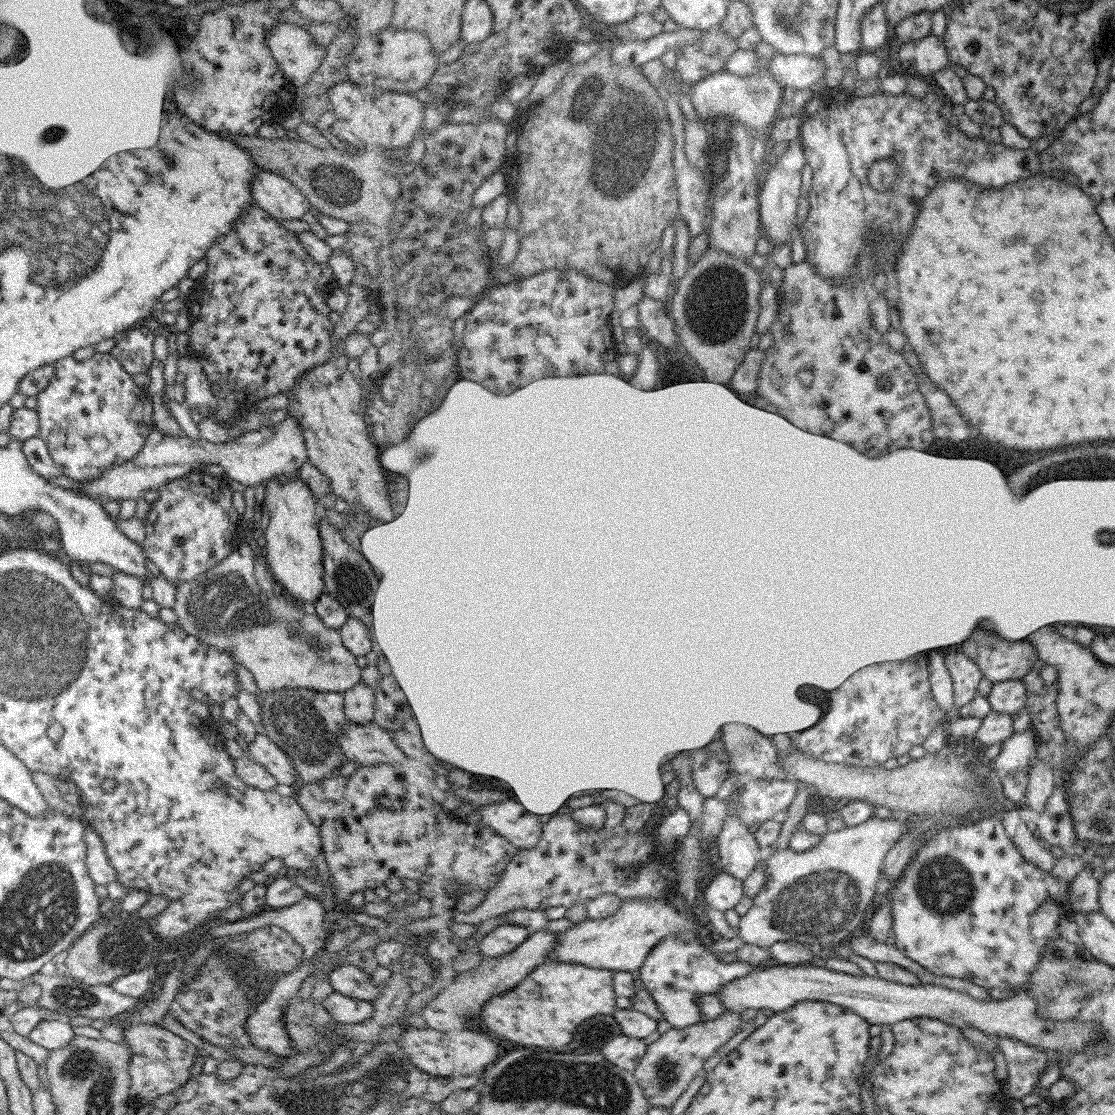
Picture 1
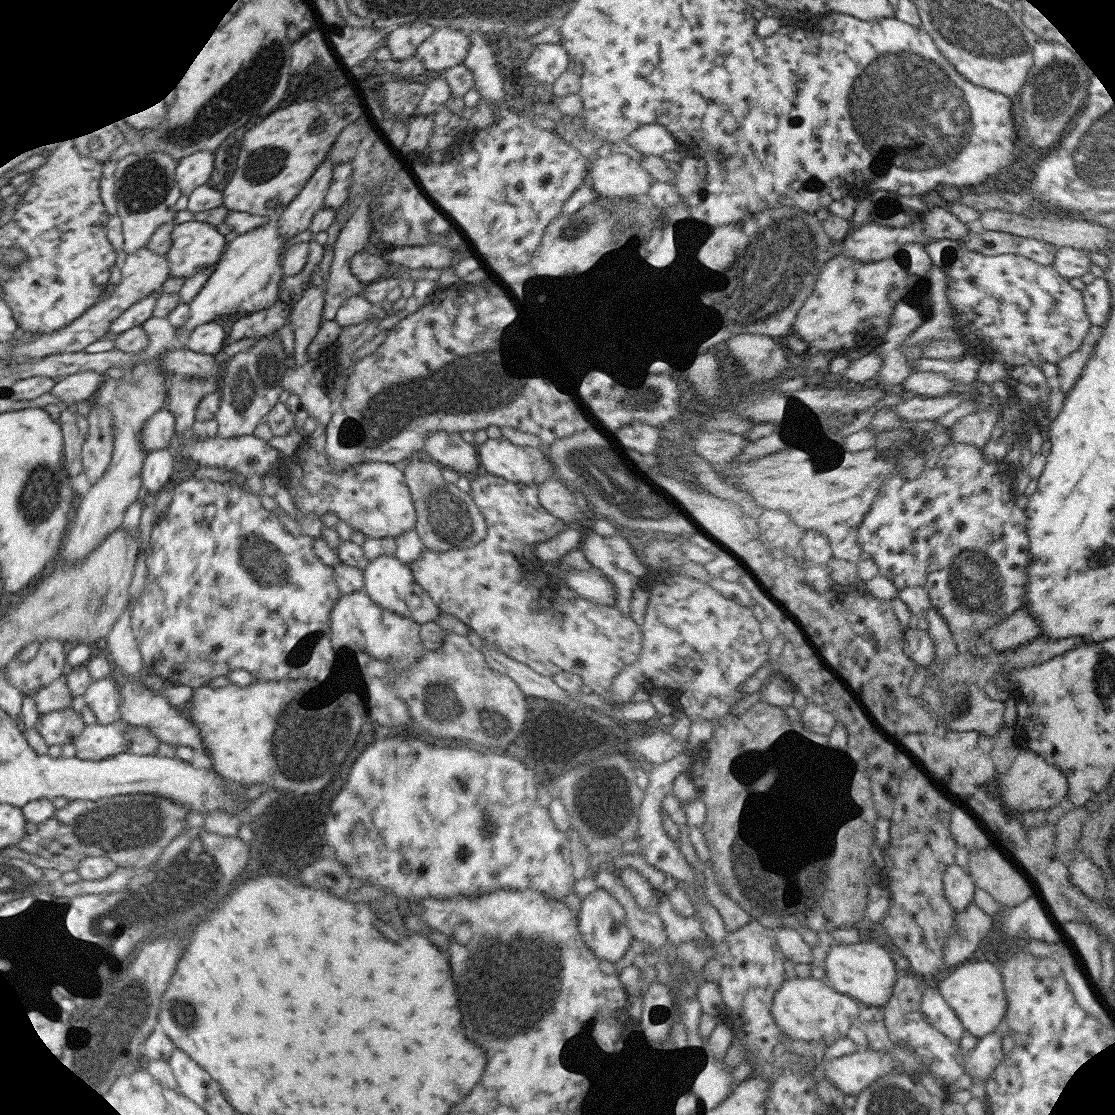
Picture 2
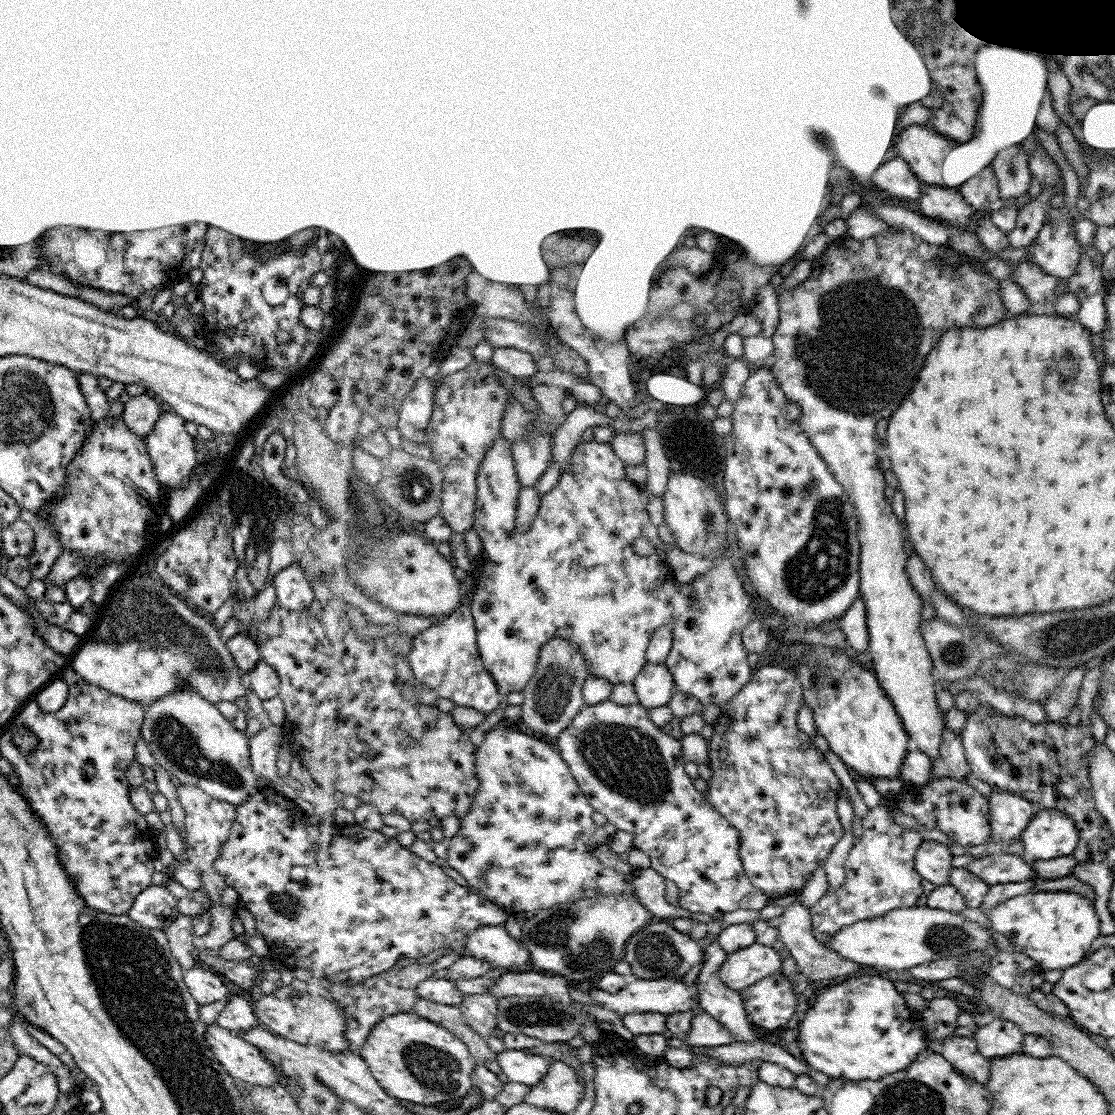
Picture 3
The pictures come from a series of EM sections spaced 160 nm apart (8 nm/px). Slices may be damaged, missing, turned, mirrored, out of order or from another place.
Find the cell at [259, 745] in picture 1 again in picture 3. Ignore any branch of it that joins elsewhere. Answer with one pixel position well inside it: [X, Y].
[207, 822]

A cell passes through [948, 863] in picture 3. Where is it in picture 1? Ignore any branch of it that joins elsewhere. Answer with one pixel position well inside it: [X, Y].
[968, 677]

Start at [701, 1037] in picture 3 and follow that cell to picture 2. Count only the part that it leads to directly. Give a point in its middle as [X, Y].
[75, 387]

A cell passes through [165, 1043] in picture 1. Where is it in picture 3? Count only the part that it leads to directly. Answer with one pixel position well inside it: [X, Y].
[29, 1089]

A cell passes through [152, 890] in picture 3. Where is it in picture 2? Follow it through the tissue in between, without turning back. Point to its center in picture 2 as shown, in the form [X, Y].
[549, 60]

